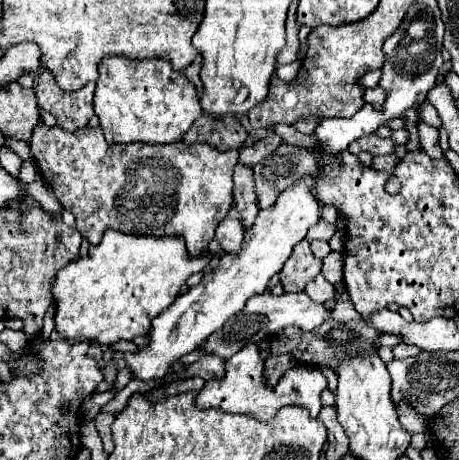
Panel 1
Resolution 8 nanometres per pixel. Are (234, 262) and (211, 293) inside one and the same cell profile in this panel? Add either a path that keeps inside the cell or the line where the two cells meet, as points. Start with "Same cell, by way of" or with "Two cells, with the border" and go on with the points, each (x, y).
Same cell, by way of (230, 274)

